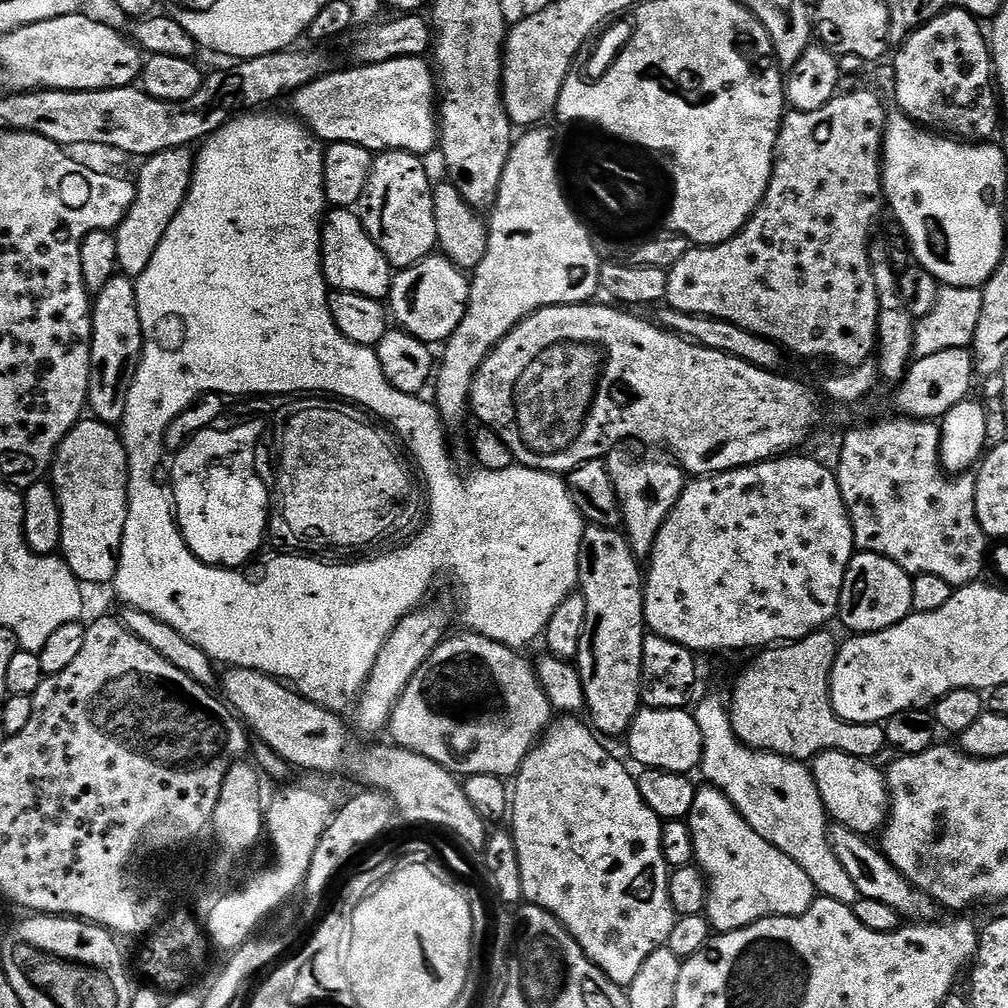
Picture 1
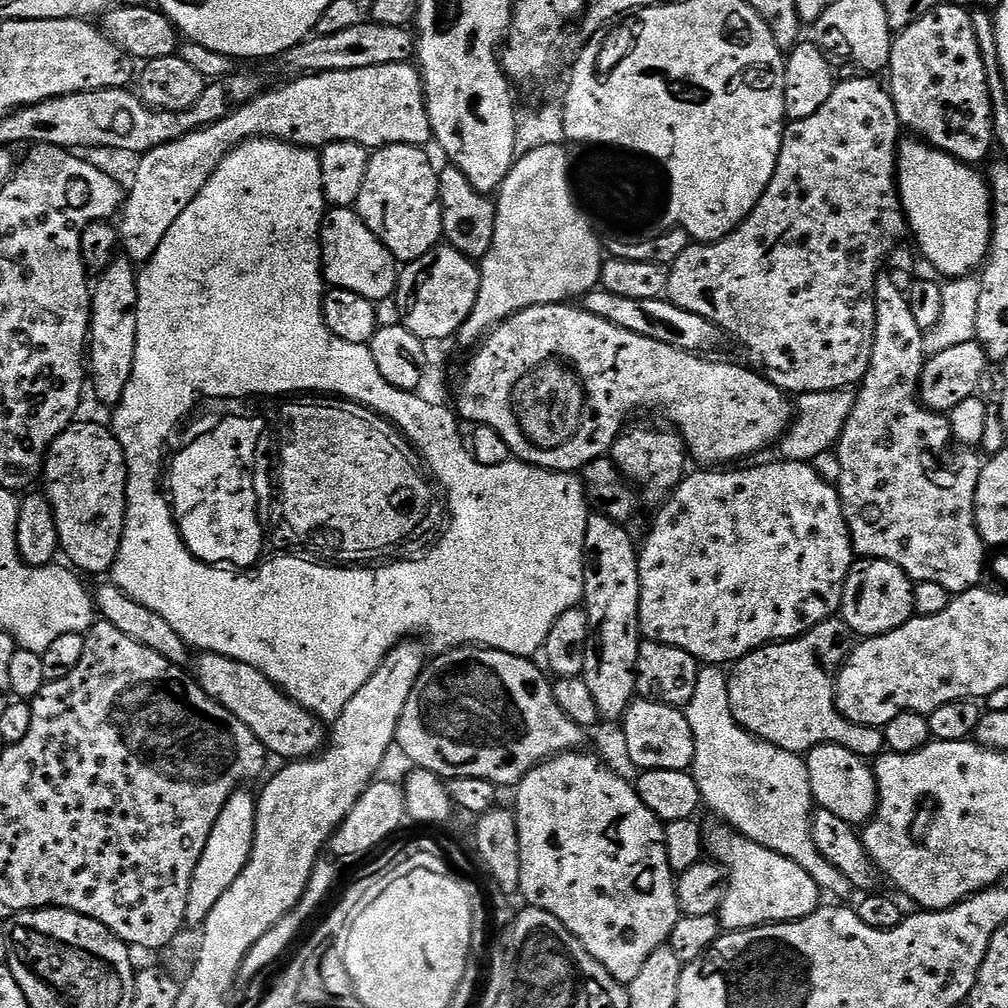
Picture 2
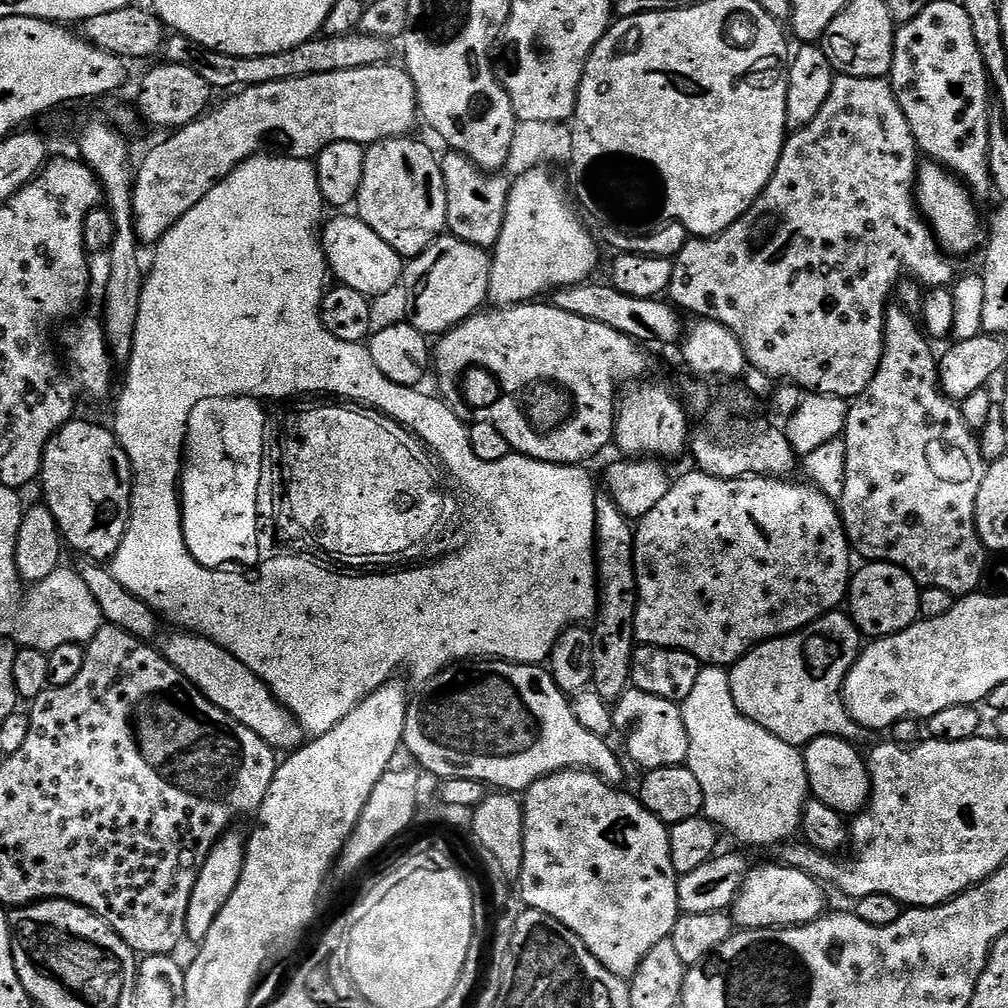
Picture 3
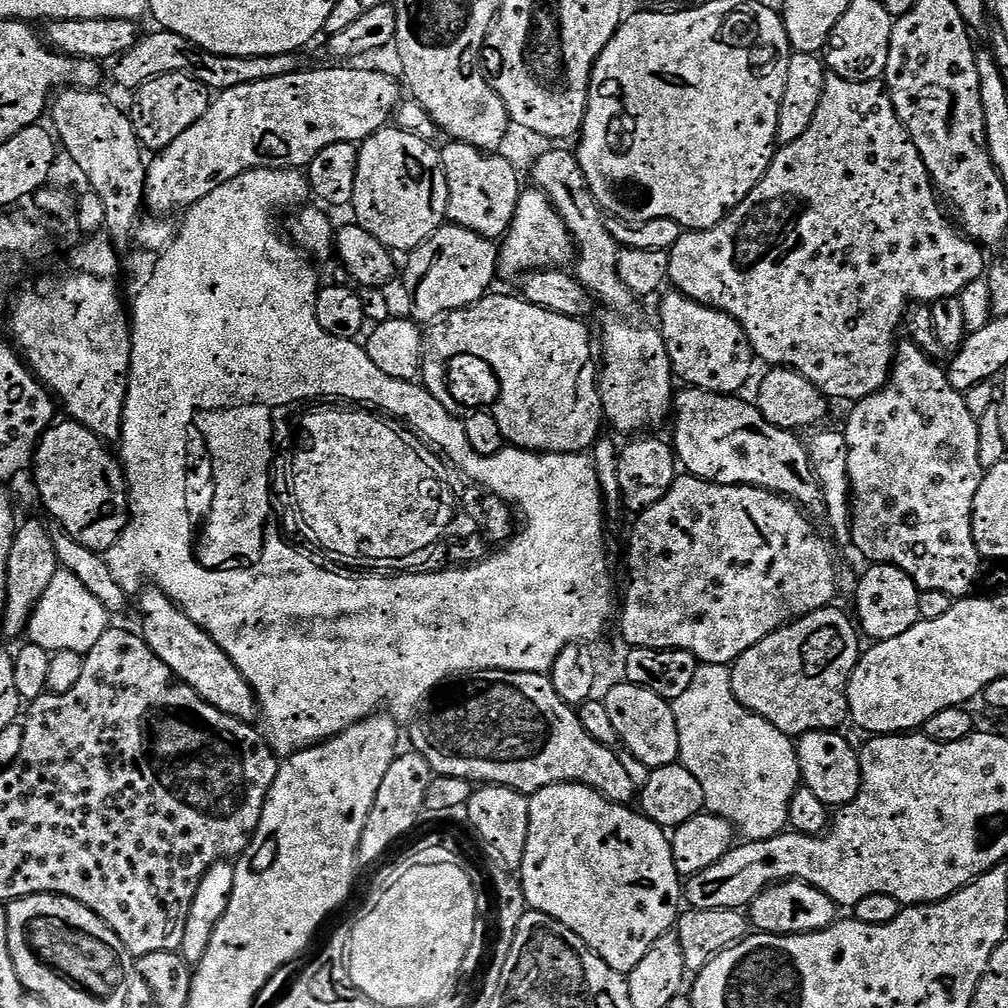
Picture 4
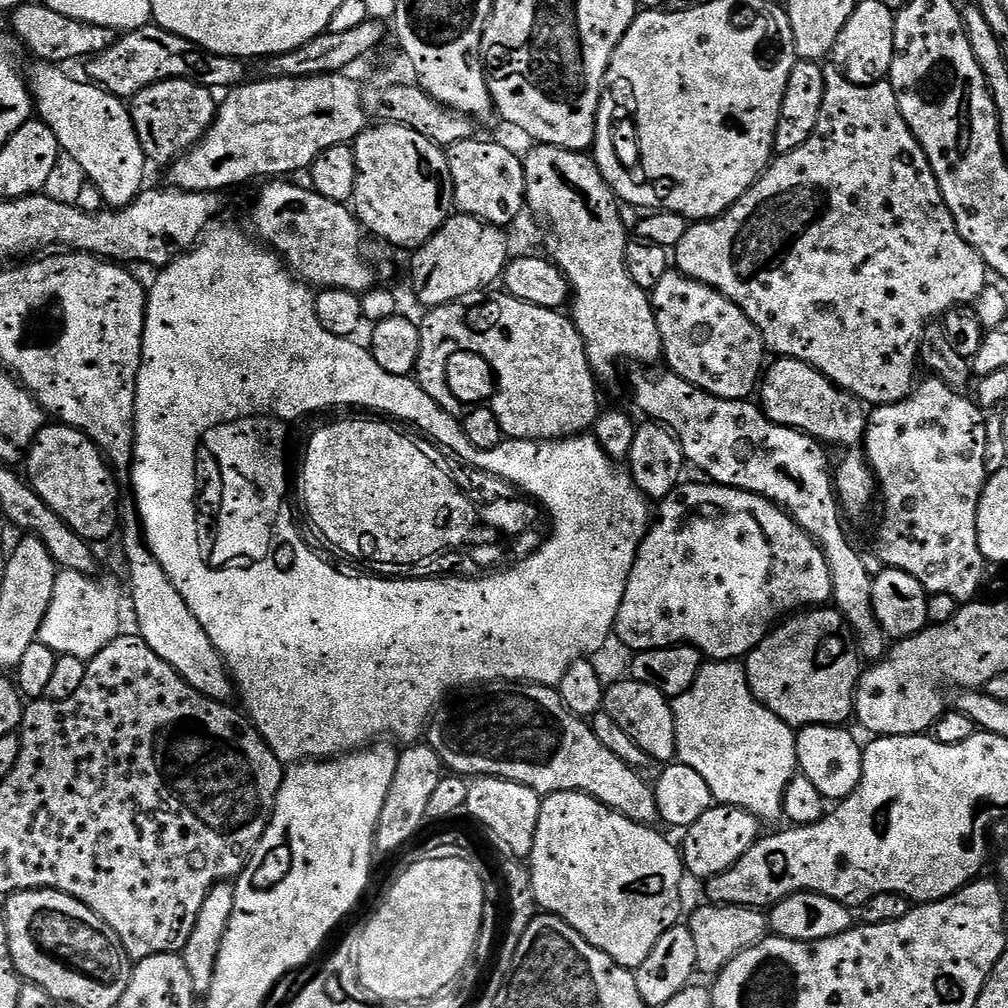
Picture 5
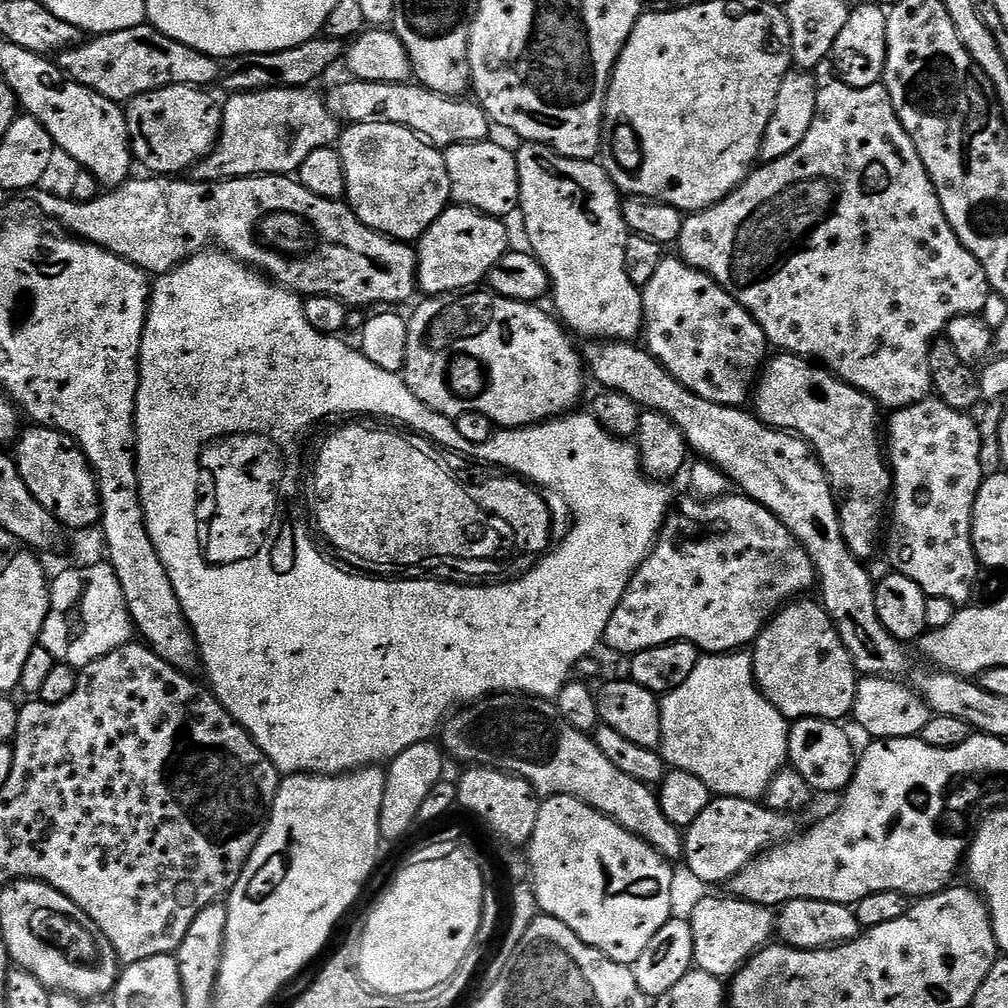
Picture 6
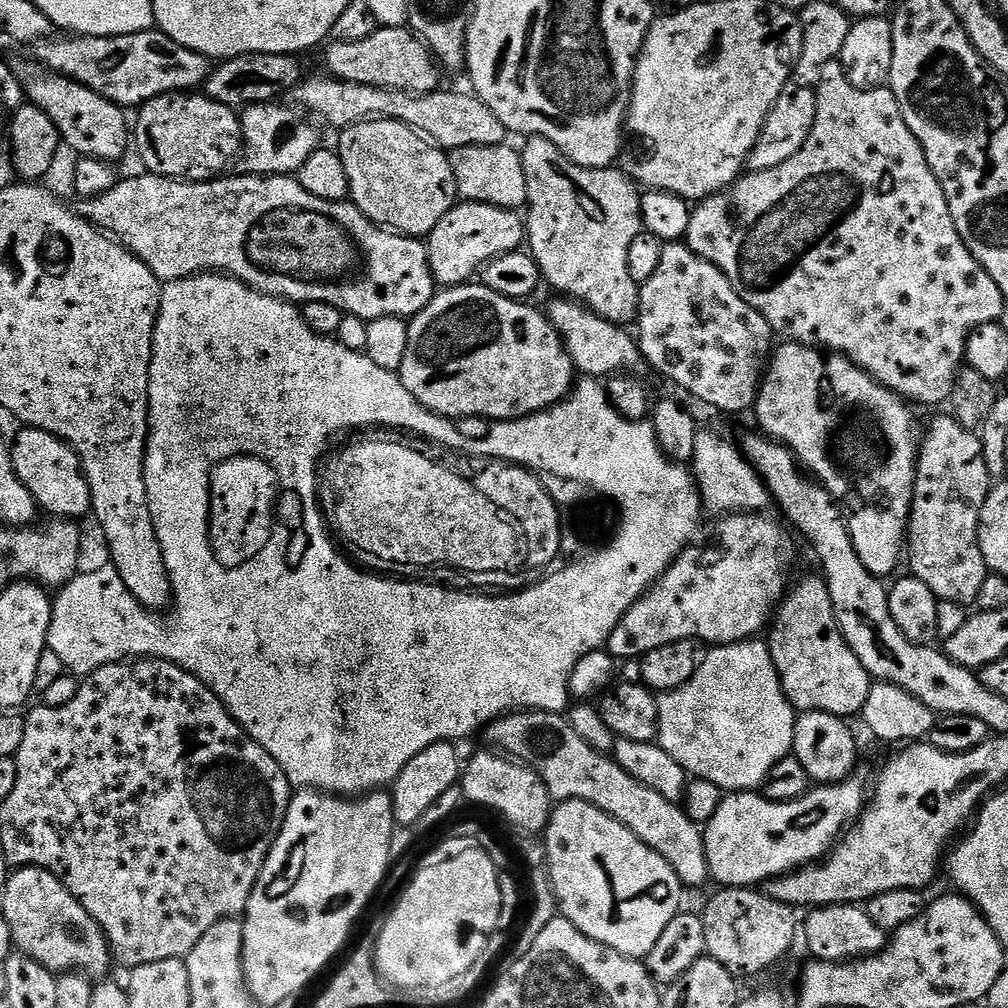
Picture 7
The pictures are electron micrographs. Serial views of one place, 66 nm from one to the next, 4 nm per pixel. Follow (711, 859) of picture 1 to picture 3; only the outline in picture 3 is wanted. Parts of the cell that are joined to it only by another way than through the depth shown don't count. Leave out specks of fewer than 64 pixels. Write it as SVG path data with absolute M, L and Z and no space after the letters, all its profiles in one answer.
M783 862L764 864L747 873L744 885L730 909L735 927L740 930L753 928L797 928L814 922L825 915L824 892L819 880L802 870L794 870Z

